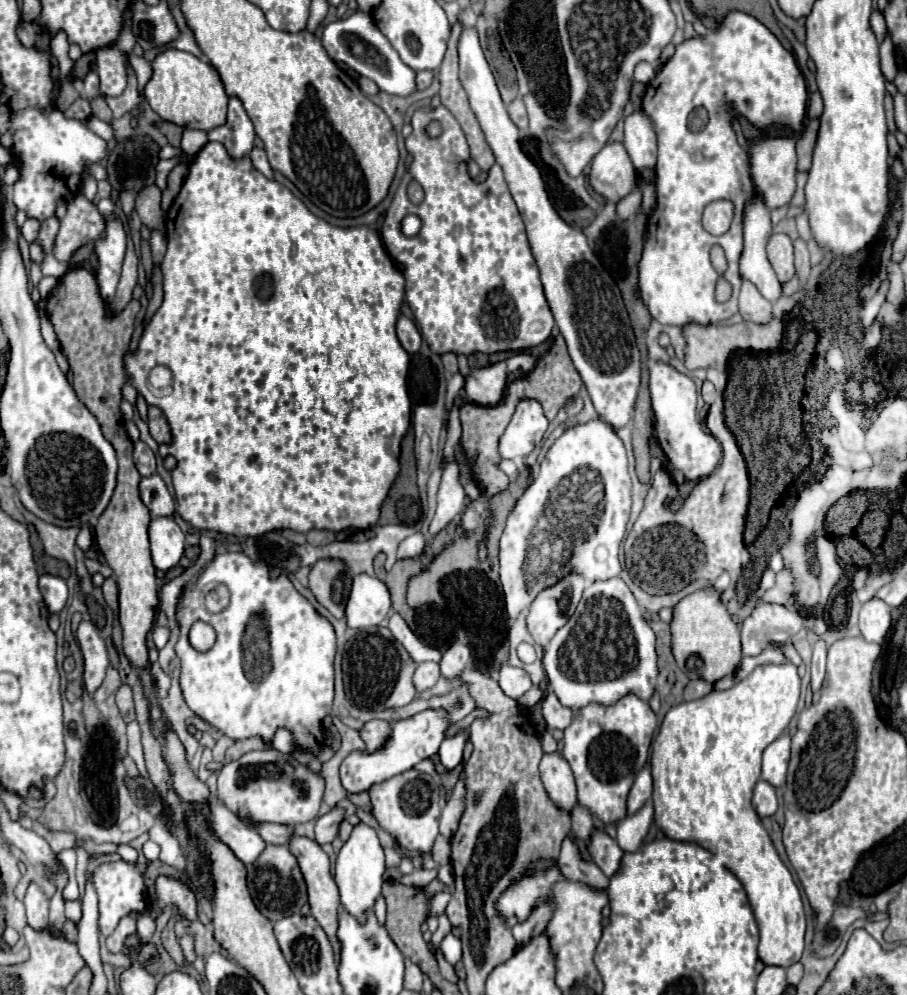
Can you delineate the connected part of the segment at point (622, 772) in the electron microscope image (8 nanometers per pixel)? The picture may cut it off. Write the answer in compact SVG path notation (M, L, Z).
M628 694L614 706L588 704L576 710L572 724L564 730L562 756L574 772L578 804L602 824L614 824L626 816L626 798L636 774L648 760L654 728L656 716L648 702Z

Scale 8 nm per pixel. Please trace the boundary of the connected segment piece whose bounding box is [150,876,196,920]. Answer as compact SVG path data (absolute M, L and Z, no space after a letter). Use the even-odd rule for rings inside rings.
M158 876L156 880L156 894L158 894L158 904L154 904L150 908L150 916L156 918L156 914L160 912L160 908L164 904L176 904L190 920L196 918L196 898L194 892L184 886L182 882L168 878L168 876Z

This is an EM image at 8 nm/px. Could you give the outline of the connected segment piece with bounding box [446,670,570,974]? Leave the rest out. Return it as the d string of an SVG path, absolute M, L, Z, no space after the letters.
M464 670L460 676L462 682L468 684L468 692L476 702L476 708L482 708L488 712L486 718L476 718L470 726L470 740L474 744L474 752L466 764L466 810L460 818L460 826L456 834L452 836L452 868L456 878L456 890L452 894L452 900L446 906L446 916L450 918L452 926L462 928L462 962L466 968L466 974L490 974L490 968L502 964L508 960L518 944L506 924L506 918L500 916L496 910L498 898L518 880L524 876L532 876L536 872L546 872L554 866L560 844L570 832L570 814L556 808L542 782L538 764L544 756L540 740L536 730L530 726L528 718L518 708L520 704L500 690L498 682L490 676L484 676L478 670Z

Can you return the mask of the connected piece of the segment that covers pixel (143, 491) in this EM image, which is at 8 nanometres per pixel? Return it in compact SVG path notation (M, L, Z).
M158 474L140 480L140 498L148 506L152 518L174 514L174 498L170 496L164 480Z

